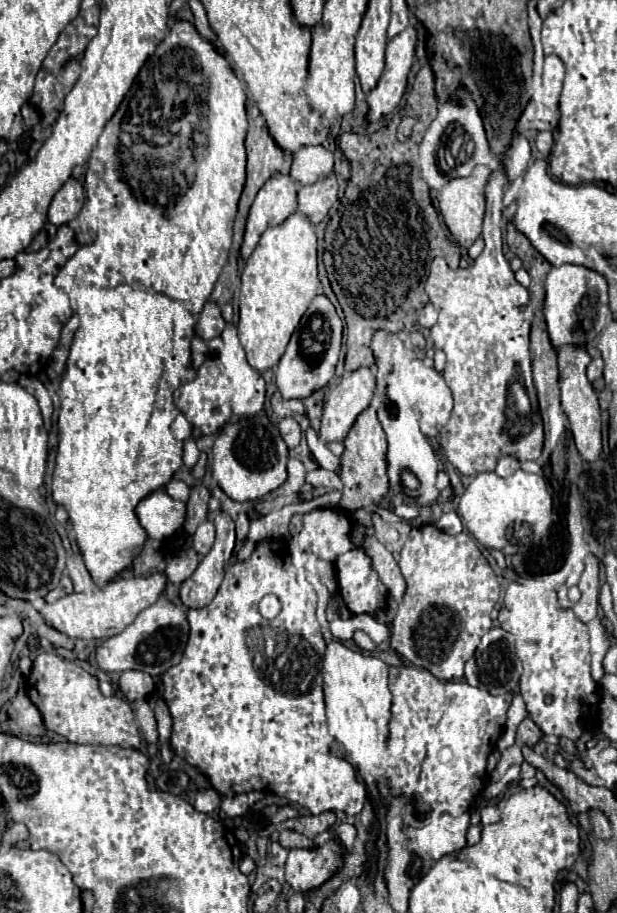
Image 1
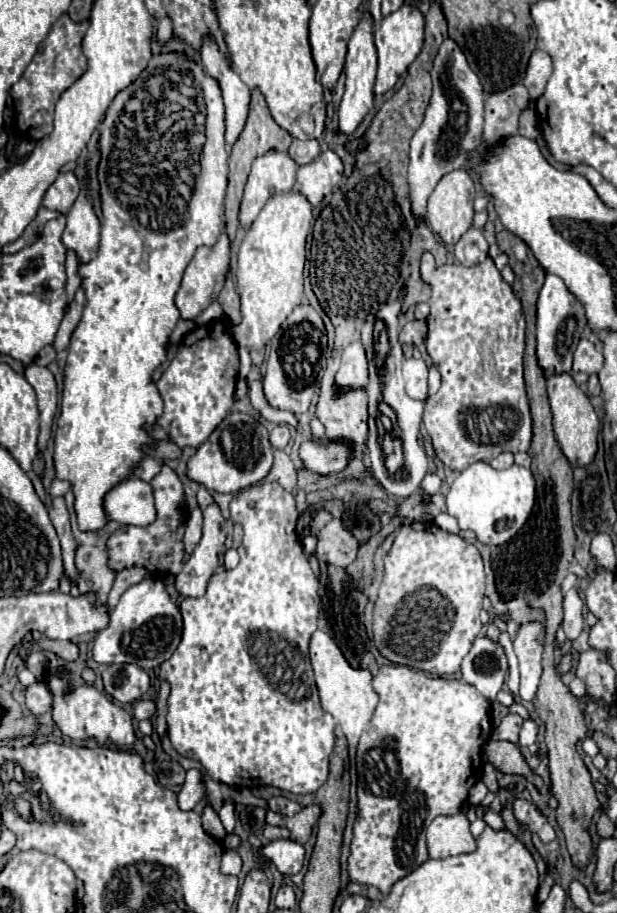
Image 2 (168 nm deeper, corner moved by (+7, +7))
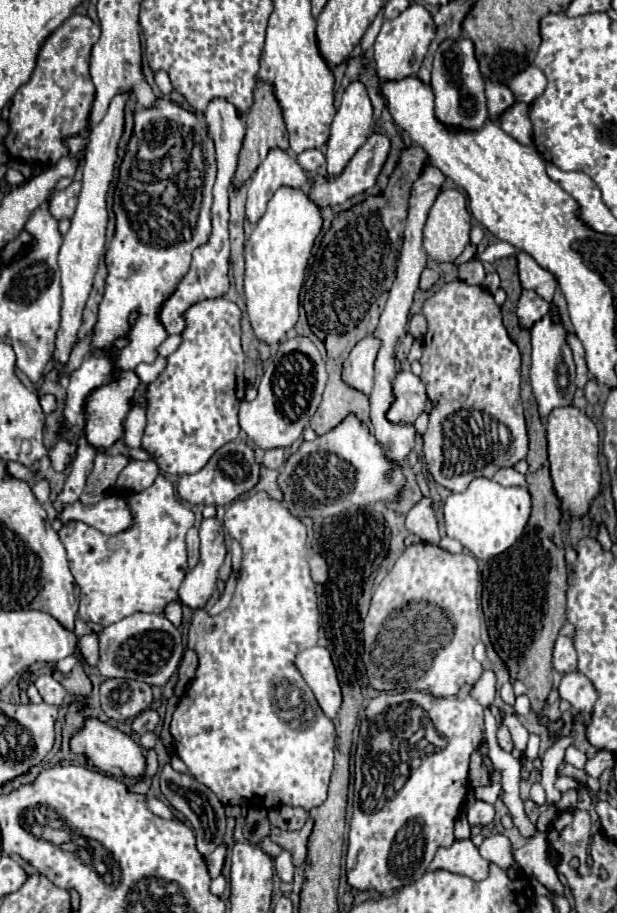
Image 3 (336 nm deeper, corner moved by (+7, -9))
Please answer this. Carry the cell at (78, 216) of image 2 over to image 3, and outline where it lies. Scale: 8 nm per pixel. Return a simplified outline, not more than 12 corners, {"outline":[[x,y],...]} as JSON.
{"outline":[[118,94],[92,128],[82,192],[58,254],[64,364],[104,254],[106,192],[124,126]]}

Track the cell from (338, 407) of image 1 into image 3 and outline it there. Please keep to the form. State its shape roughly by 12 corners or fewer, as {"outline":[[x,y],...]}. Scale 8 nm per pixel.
{"outline":[[366,336],[342,370],[350,388],[370,394],[380,342]]}

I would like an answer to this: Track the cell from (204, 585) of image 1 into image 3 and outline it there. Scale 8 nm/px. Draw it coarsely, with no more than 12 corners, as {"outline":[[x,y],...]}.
{"outline":[[216,518],[200,524],[200,560],[178,590],[192,610],[216,588],[226,544]]}

